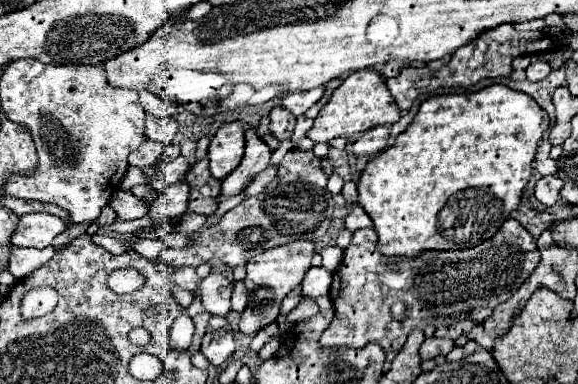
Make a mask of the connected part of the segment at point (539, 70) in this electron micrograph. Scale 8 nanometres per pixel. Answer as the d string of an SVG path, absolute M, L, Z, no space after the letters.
M535 57L535 59L529 63L529 67L525 69L525 73L527 73L527 79L529 79L529 81L543 79L549 71L551 71L549 63L547 63L545 59L539 59L539 57Z

